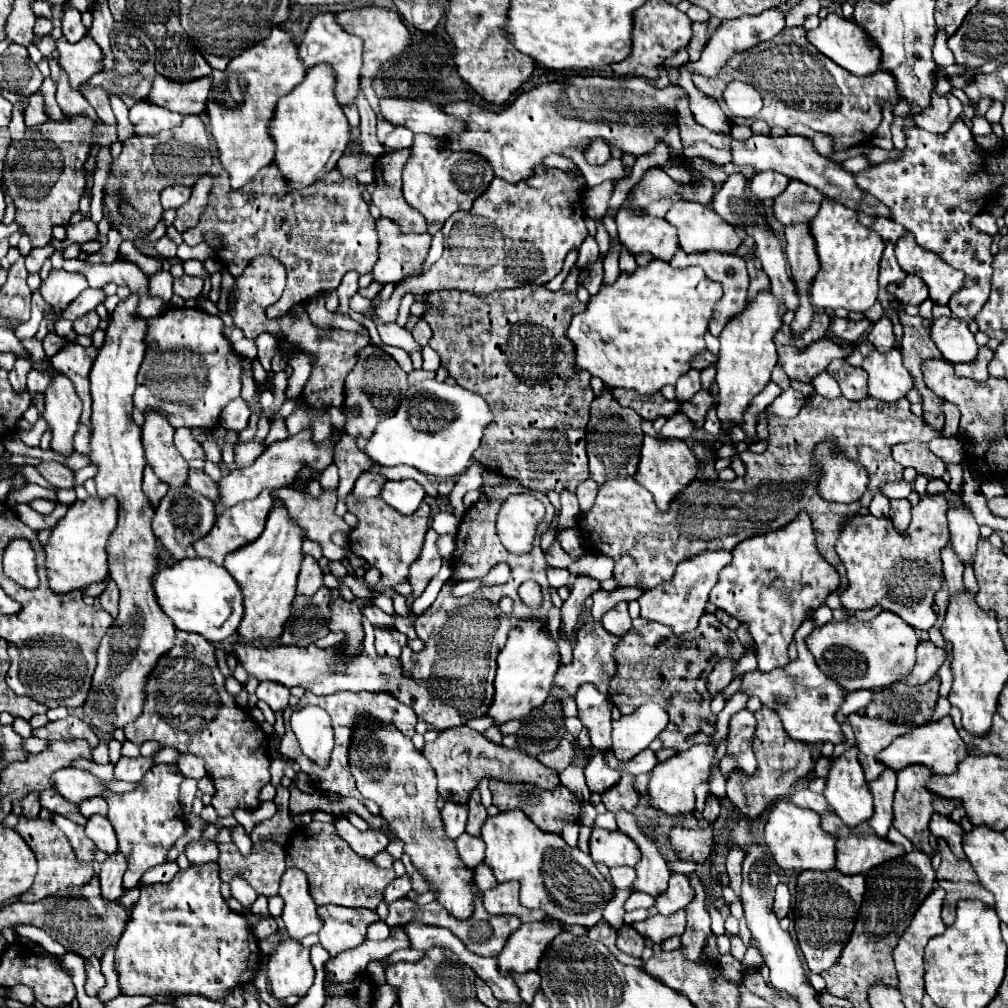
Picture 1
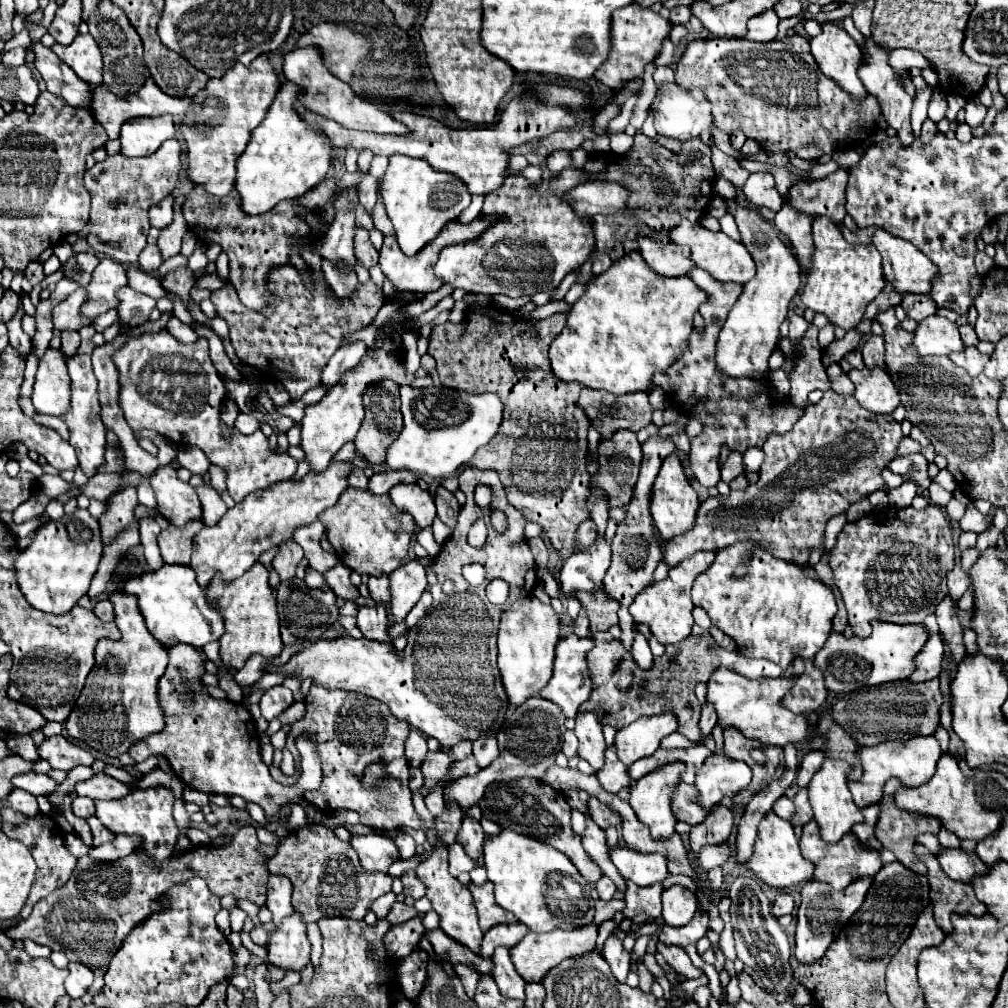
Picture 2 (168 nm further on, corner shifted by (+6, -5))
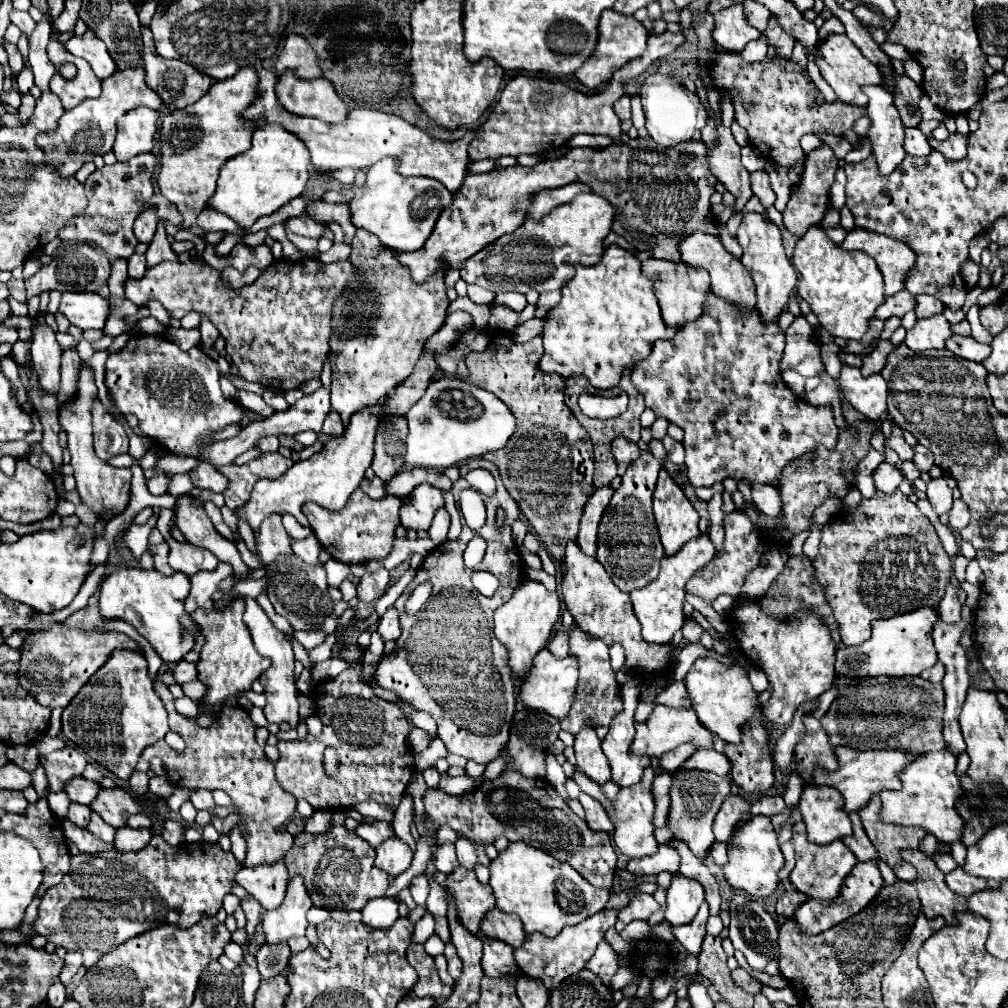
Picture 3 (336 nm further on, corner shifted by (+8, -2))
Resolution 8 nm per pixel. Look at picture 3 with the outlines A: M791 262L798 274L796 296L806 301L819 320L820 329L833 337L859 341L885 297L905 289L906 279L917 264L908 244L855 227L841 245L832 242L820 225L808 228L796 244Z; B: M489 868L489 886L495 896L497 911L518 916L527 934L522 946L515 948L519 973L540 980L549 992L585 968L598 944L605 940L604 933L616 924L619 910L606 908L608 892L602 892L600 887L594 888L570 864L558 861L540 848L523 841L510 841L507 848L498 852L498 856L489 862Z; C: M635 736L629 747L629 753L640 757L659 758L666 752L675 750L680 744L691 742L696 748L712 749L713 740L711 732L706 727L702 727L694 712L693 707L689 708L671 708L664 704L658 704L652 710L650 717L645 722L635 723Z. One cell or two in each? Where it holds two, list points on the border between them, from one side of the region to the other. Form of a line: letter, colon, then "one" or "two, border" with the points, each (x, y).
A: two, border (840, 247), (864, 251), (875, 261), (884, 282), (883, 290), (885, 296)
B: two, border (606, 908), (593, 913), (578, 923), (565, 926), (552, 937), (538, 931), (527, 935)
C: one

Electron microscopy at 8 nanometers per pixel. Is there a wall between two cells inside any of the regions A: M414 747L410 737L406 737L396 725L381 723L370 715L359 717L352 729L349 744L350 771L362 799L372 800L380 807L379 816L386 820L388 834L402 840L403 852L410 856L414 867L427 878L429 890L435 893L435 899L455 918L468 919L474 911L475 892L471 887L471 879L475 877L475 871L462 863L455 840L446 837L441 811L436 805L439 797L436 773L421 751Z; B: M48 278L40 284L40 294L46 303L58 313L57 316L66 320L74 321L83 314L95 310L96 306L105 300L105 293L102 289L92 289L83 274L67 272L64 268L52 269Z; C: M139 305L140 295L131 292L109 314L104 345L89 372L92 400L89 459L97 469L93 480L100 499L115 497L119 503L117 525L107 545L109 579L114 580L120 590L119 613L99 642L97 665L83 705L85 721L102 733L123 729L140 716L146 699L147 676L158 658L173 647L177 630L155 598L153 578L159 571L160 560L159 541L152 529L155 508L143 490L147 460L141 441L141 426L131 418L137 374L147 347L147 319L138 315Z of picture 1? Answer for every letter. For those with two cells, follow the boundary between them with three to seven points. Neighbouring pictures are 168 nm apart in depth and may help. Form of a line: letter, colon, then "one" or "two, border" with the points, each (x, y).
A: one
B: two, border (89, 287), (84, 289), (67, 306), (57, 312)
C: one

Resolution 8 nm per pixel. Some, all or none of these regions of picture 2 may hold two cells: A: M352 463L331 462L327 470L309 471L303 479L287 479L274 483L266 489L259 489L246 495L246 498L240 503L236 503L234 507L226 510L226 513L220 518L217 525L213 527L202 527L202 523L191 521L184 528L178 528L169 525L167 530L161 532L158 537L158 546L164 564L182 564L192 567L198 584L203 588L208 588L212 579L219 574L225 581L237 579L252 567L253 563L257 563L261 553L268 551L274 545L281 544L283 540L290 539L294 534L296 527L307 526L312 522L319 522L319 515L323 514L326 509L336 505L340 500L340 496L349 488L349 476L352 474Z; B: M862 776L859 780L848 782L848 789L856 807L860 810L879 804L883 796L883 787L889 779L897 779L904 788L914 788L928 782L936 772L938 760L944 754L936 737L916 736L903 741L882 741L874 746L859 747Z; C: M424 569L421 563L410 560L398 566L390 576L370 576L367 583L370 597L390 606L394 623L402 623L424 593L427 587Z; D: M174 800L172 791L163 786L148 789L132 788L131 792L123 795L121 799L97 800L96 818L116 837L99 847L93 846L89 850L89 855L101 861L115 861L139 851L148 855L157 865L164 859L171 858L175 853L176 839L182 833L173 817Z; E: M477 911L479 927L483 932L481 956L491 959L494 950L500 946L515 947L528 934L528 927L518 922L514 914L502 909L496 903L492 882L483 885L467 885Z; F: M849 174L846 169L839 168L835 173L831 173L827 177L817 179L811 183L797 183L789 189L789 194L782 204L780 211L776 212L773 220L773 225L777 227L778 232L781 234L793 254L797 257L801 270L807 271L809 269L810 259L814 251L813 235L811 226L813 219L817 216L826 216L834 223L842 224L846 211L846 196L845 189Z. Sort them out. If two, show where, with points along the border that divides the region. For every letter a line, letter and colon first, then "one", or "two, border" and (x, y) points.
A: two, border (201, 530), (192, 539), (189, 566)
B: one
C: two, border (389, 576), (389, 591), (389, 605)
D: two, border (116, 835), (118, 833), (137, 834), (141, 838), (138, 850)
E: two, border (517, 922), (496, 924), (483, 932)
F: two, border (786, 198), (795, 208), (807, 212), (814, 218)

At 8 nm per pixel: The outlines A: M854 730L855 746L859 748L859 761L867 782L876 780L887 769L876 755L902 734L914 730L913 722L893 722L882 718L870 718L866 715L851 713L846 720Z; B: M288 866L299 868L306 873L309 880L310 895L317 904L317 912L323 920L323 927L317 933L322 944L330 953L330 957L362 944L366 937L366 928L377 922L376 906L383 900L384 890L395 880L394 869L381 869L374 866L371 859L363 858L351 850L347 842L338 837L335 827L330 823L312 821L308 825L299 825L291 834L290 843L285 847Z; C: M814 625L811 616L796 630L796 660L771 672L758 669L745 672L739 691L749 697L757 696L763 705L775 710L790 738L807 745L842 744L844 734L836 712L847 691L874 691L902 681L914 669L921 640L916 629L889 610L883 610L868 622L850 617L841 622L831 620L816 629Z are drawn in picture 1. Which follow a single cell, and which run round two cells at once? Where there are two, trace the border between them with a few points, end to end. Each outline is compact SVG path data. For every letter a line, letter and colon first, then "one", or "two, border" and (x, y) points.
A: one
B: two, border (317, 905), (336, 904), (351, 908), (368, 908), (374, 911)
C: two, border (815, 629), (804, 640), (813, 655), (816, 665), (827, 676), (830, 676), (847, 690)

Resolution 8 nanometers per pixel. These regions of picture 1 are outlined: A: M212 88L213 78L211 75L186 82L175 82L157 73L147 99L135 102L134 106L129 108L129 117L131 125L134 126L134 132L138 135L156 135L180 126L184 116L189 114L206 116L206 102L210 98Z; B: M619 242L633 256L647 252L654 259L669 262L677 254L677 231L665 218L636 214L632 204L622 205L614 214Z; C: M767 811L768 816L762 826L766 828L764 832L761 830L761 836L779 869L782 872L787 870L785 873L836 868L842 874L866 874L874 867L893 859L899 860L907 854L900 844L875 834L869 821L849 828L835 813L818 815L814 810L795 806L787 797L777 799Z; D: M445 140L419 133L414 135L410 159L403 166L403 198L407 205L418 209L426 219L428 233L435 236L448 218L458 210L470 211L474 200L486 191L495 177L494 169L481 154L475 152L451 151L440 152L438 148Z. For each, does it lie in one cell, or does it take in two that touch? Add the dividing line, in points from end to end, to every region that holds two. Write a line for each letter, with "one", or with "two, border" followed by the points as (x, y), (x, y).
A: two, border (146, 100), (165, 107), (184, 115)
B: one
C: two, border (821, 815), (821, 826), (837, 837), (835, 841), (835, 867)
D: one

